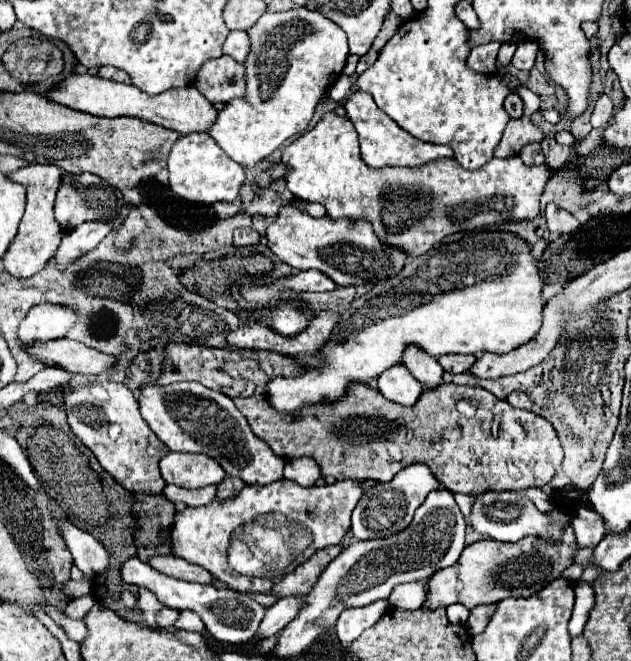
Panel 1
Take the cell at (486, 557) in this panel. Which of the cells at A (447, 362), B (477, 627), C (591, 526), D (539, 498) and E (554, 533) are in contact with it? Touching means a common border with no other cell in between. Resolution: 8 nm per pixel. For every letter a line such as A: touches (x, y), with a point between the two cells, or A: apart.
A: apart
B: touches (483, 604)
C: touches (574, 535)
D: apart
E: touches (524, 537)

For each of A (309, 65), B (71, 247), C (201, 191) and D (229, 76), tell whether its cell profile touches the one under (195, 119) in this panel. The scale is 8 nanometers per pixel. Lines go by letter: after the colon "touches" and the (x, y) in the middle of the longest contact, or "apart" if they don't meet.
A: touches (212, 122)
B: apart
C: touches (193, 132)
D: touches (202, 94)

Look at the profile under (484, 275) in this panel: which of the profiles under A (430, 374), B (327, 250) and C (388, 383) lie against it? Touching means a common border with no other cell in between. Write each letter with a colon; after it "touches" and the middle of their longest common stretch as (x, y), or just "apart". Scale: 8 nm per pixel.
A: touches (421, 348)
B: touches (390, 277)
C: touches (388, 368)

